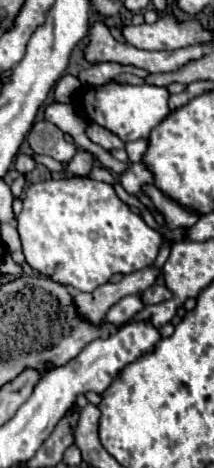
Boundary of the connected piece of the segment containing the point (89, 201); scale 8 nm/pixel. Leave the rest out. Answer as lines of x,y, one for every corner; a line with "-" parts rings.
90,177
32,183
22,197
22,213
16,221
26,263
48,279
84,293
108,283
112,275
154,265
162,247
162,235
132,213
112,185

